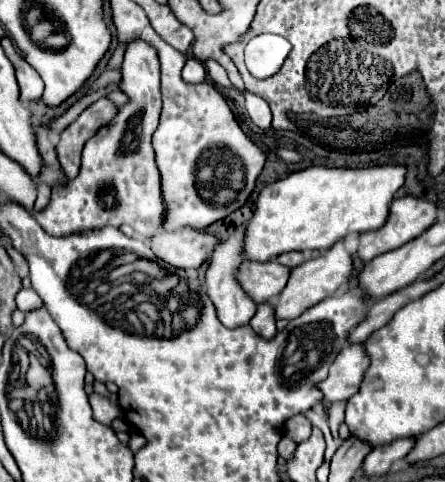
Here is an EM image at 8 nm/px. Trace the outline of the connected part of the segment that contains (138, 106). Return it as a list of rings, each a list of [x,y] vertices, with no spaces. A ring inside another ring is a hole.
[[[136,40],[126,48],[118,86],[120,92],[128,96],[128,102],[118,108],[118,114],[108,126],[100,128],[100,132],[86,142],[78,176],[64,182],[64,186],[54,186],[48,206],[34,214],[36,222],[52,236],[66,236],[68,232],[100,226],[118,228],[122,224],[134,226],[142,238],[150,238],[162,230],[164,206],[160,198],[160,174],[150,144],[162,108],[160,62],[150,44]]]

